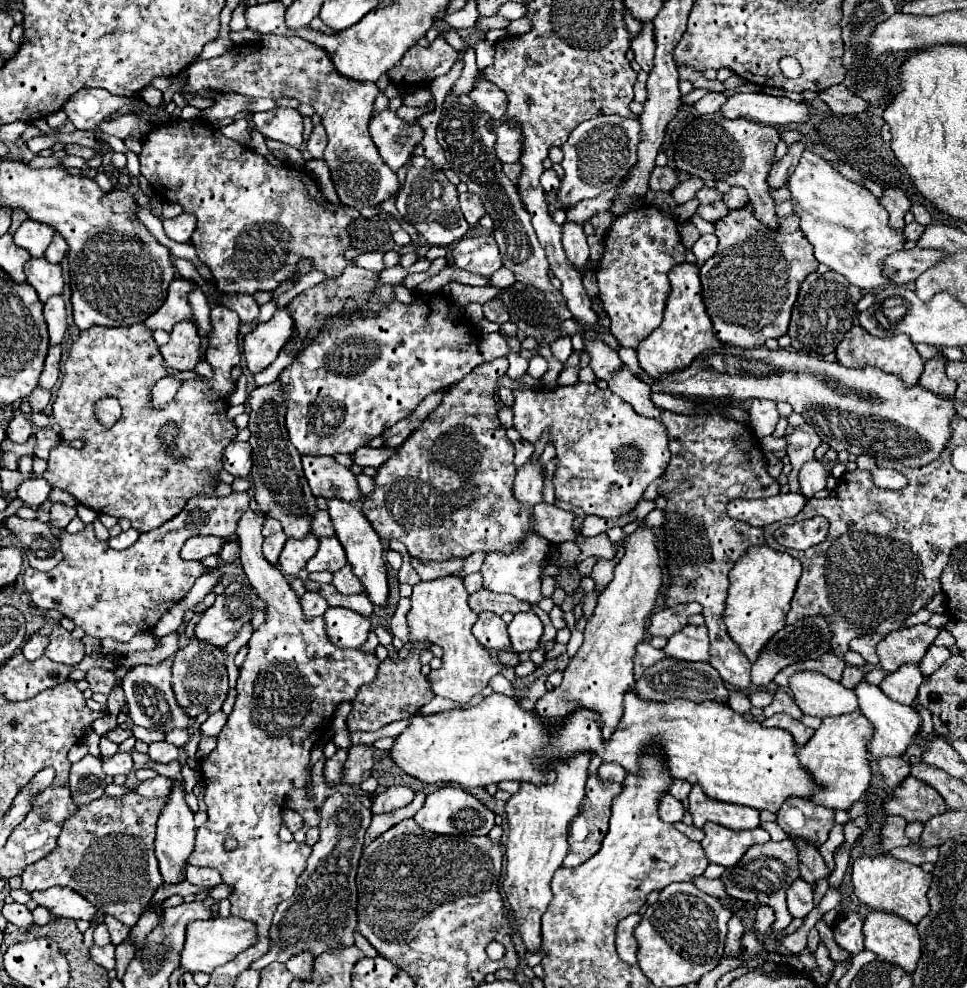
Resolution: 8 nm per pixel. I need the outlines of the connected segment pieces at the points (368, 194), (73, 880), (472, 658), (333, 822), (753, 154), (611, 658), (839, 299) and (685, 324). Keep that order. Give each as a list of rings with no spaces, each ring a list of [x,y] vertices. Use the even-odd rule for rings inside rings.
[[[265,34],[259,42],[233,46],[223,56],[193,62],[187,68],[187,84],[193,94],[201,90],[217,90],[273,100],[291,96],[303,104],[311,104],[327,130],[329,144],[325,148],[325,162],[329,164],[335,190],[345,206],[377,206],[399,190],[397,174],[383,164],[367,130],[373,102],[379,94],[377,84],[339,76],[331,64],[331,56],[327,56],[317,44],[299,36]]]
[[[127,792],[123,798],[101,796],[91,804],[79,806],[75,816],[65,820],[57,848],[23,870],[23,888],[35,892],[51,886],[67,886],[87,898],[99,914],[111,914],[131,928],[151,902],[155,890],[163,884],[153,852],[155,822],[163,804],[165,798],[149,800]]]
[[[443,576],[431,582],[419,582],[413,586],[411,610],[407,614],[411,640],[429,640],[433,644],[439,644],[445,652],[443,666],[439,670],[431,670],[431,674],[427,676],[431,690],[437,696],[455,702],[469,702],[475,694],[481,694],[481,690],[495,674],[501,672],[499,660],[493,658],[491,652],[485,650],[471,634],[471,628],[477,622],[477,614],[471,612],[467,598],[469,592],[465,590],[463,580],[459,576]]]
[[[333,794],[329,796],[319,808],[317,814],[321,818],[319,822],[319,842],[313,846],[313,852],[307,860],[307,870],[299,876],[295,894],[281,902],[275,910],[273,924],[271,924],[271,948],[265,956],[255,960],[251,964],[253,970],[263,970],[267,964],[273,962],[287,962],[291,956],[297,956],[299,952],[311,952],[313,958],[321,956],[323,952],[333,952],[335,948],[347,948],[353,946],[353,934],[357,932],[357,888],[355,888],[355,874],[357,874],[357,862],[363,852],[363,836],[371,822],[371,812],[365,808],[353,794]]]
[[[705,114],[693,118],[679,134],[679,140],[675,144],[675,166],[697,178],[715,182],[723,180],[731,186],[745,188],[755,218],[767,228],[777,230],[779,222],[775,216],[775,204],[771,200],[771,194],[767,192],[769,188],[765,184],[765,178],[769,174],[769,160],[773,158],[779,140],[779,130],[773,126],[755,124],[745,118],[727,120],[719,114]]]
[[[639,524],[639,528],[635,532],[625,536],[623,550],[625,552],[623,552],[623,558],[615,566],[613,580],[601,592],[601,596],[597,600],[597,606],[593,610],[591,618],[587,620],[587,626],[585,626],[585,632],[583,632],[585,640],[583,640],[583,644],[579,648],[579,652],[569,660],[569,666],[563,672],[563,684],[559,688],[547,692],[535,704],[535,712],[539,716],[543,716],[545,722],[557,722],[559,718],[565,718],[569,712],[573,712],[579,706],[591,708],[591,710],[601,714],[603,738],[609,738],[613,734],[613,730],[617,728],[617,724],[619,724],[619,720],[623,716],[623,694],[635,688],[635,676],[633,676],[635,646],[639,642],[643,642],[643,638],[647,634],[649,616],[659,606],[659,598],[663,596],[663,574],[661,574],[661,566],[659,566],[657,534],[653,532],[653,528],[643,528]]]
[[[827,272],[827,274],[811,274],[803,280],[799,288],[799,296],[791,314],[789,324],[789,336],[791,346],[797,352],[811,354],[817,358],[823,358],[829,352],[835,352],[837,344],[843,340],[845,332],[855,326],[857,322],[857,302],[863,298],[861,288],[855,288],[853,284],[847,284],[847,278],[839,272]]]
[[[683,262],[683,264],[675,266],[675,268],[671,268],[669,282],[671,282],[671,294],[669,294],[667,304],[665,304],[663,322],[637,348],[639,366],[651,378],[659,378],[661,374],[675,372],[675,370],[683,370],[703,350],[707,350],[707,348],[719,348],[721,346],[721,342],[713,334],[711,320],[709,320],[709,316],[705,312],[705,304],[701,300],[699,266],[697,264]]]

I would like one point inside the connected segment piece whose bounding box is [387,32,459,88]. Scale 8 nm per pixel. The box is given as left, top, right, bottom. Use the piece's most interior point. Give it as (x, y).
(420, 64)

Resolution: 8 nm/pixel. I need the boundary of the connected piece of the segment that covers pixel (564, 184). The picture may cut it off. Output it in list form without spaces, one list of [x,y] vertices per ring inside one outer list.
[[[597,116],[579,124],[569,140],[563,144],[563,170],[565,176],[561,180],[561,188],[557,194],[557,202],[561,208],[573,208],[577,202],[585,198],[595,198],[605,190],[611,190],[629,170],[637,164],[637,146],[641,136],[641,124],[637,118],[621,118],[621,116]]]

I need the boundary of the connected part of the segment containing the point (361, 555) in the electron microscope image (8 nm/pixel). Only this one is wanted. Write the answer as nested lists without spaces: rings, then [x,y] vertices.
[[[327,500],[327,508],[329,508],[333,528],[335,528],[335,536],[343,544],[343,548],[347,552],[347,560],[353,566],[353,574],[363,582],[369,600],[375,606],[385,606],[387,596],[389,596],[387,570],[385,570],[385,562],[383,562],[383,544],[381,544],[377,532],[371,528],[371,524],[363,516],[363,512],[359,512],[353,504],[347,504],[345,500]]]

